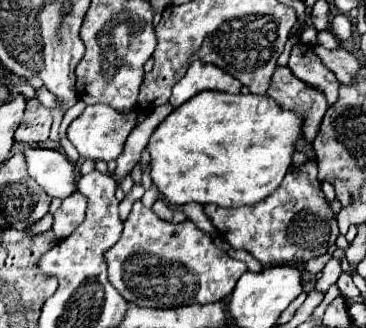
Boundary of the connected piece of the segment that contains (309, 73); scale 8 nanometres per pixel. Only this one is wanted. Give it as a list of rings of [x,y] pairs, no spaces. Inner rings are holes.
[[[296,43],[290,51],[290,61],[288,67],[292,69],[292,73],[302,79],[304,83],[324,91],[328,105],[334,105],[338,99],[338,79],[334,77],[334,73],[330,73],[328,69],[324,69],[324,65],[318,61],[318,55],[314,53],[312,45],[306,43]]]

